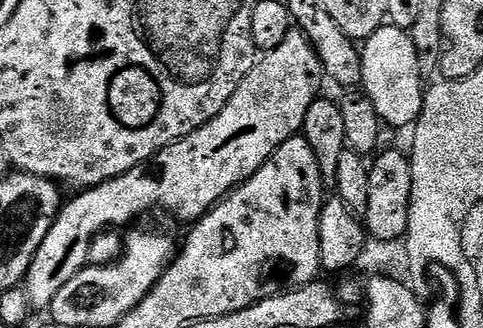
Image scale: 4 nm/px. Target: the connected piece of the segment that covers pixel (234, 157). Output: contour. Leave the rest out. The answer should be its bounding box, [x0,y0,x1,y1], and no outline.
[26,30,324,309]

